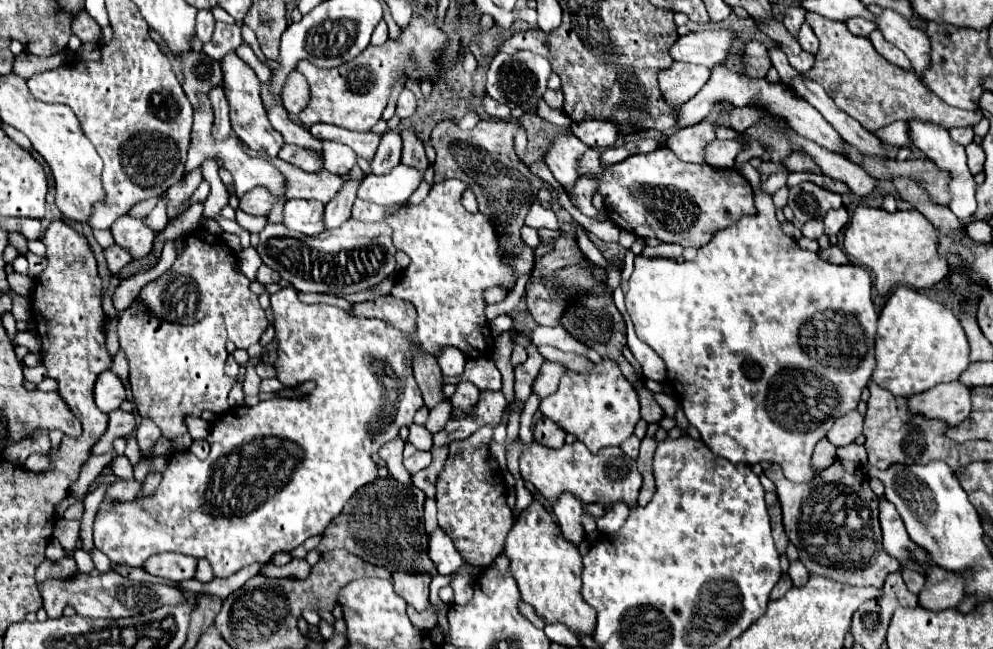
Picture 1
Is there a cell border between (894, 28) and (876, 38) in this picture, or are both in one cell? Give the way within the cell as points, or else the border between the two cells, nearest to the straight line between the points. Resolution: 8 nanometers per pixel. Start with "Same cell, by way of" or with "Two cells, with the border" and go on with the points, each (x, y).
Two cells, with the border (878, 30), (886, 40), (889, 40), (895, 47), (898, 47), (905, 53), (915, 71)

